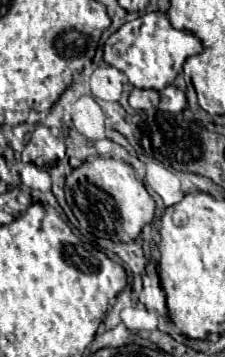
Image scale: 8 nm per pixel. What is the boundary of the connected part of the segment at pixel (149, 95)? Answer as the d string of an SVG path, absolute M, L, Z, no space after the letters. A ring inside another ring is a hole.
M132 89L130 93L130 107L132 109L152 109L156 107L160 101L158 91L154 89Z

